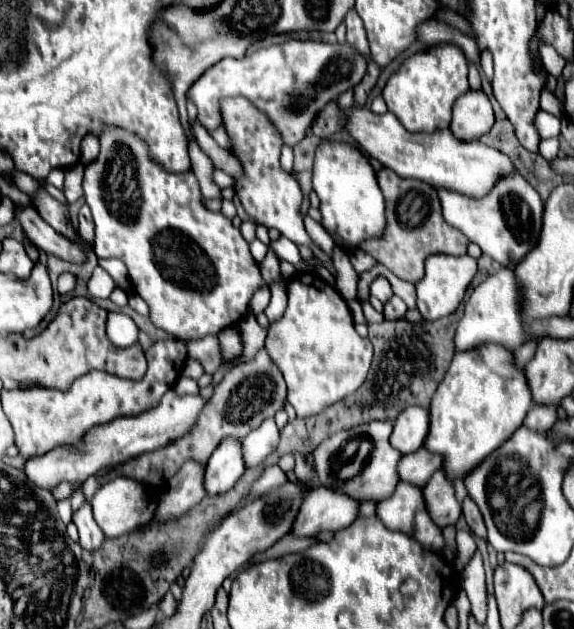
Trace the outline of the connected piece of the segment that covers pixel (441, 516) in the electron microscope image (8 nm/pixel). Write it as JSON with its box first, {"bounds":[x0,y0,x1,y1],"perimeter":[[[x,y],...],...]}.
{"bounds":[422,470,462,528],"perimeter":[[[438,470],[436,474],[432,474],[430,482],[424,486],[422,492],[424,492],[424,498],[426,498],[428,512],[440,528],[458,522],[462,508],[460,508],[460,502],[456,500],[456,496],[454,496],[452,482],[444,476],[444,470]]]}

